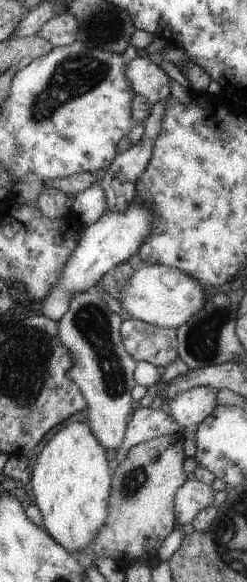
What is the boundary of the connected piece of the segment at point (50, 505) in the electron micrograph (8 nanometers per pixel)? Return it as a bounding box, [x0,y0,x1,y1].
[31,422,112,553]

